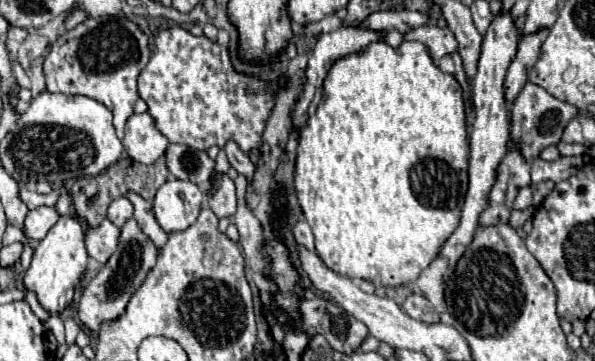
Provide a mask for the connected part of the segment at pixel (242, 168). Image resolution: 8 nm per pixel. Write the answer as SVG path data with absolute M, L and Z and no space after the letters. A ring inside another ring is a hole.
M232 141L226 143L224 151L226 151L226 155L228 155L230 165L232 165L240 175L244 175L244 177L248 179L248 183L252 183L252 175L256 173L256 165L250 161L250 157L248 157L246 153L242 153L242 151L238 149L238 145L232 143Z

